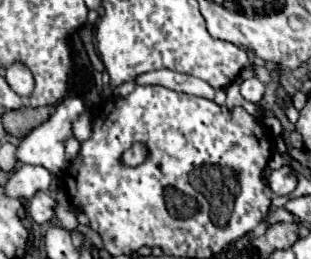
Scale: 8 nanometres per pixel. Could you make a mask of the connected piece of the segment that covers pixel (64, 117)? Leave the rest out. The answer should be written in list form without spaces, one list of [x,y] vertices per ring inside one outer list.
[[[66,97],[54,111],[54,115],[42,123],[40,127],[36,127],[30,135],[26,135],[16,151],[18,161],[28,163],[28,165],[42,165],[46,169],[50,169],[54,175],[62,175],[66,171],[66,159],[64,159],[64,145],[66,141],[72,137],[72,125],[74,121],[84,113],[84,99],[80,97]]]

